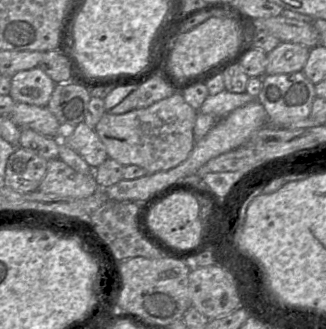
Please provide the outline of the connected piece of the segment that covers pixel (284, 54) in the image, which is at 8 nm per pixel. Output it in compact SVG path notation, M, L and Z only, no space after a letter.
M280 42L267 53L265 75L287 74L301 71L309 57L310 49L296 43Z

